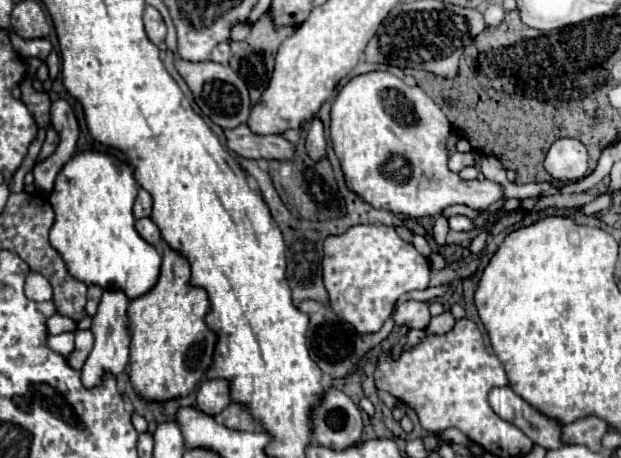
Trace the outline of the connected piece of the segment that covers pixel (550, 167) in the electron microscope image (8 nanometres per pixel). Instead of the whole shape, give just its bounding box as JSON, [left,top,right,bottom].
[545,139,587,181]

